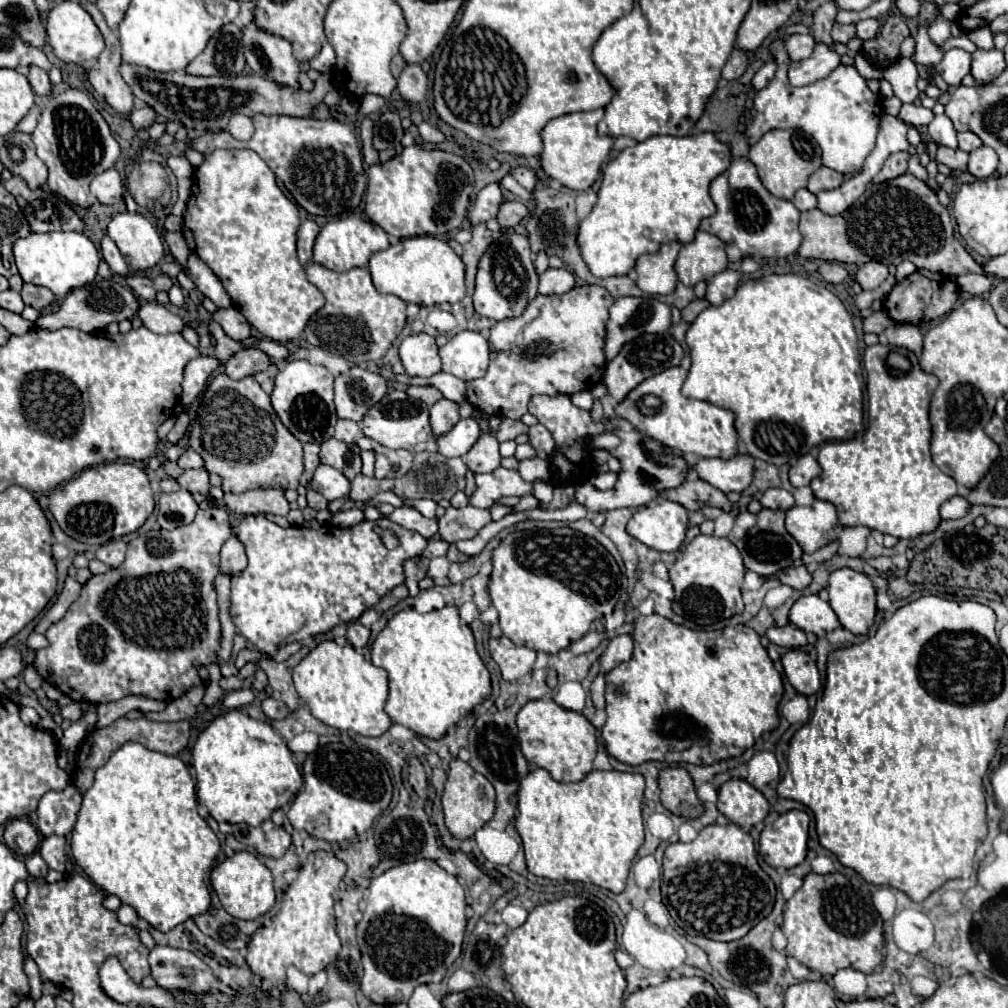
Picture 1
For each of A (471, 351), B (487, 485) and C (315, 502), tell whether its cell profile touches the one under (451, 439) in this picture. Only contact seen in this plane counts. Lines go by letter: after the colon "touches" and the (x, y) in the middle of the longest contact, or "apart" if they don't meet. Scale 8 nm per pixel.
A: apart
B: apart
C: apart

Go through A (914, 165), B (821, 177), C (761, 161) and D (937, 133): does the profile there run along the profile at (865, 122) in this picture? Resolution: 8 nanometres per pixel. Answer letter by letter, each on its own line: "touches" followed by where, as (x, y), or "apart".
A: apart
B: touches (834, 169)
C: touches (803, 131)
D: apart

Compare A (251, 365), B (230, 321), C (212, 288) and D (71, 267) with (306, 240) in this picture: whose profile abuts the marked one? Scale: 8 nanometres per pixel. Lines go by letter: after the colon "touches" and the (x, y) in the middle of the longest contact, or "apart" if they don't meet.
A: apart
B: apart
C: apart
D: apart

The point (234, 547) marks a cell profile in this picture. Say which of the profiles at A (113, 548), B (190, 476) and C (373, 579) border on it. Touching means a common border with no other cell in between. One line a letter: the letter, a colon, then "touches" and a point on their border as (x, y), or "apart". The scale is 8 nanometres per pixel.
A: apart
B: apart
C: touches (245, 554)

